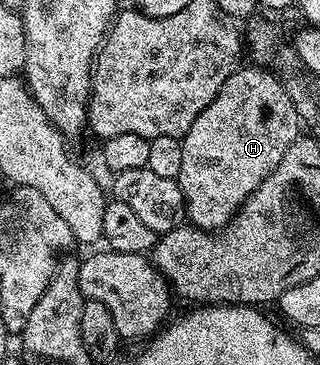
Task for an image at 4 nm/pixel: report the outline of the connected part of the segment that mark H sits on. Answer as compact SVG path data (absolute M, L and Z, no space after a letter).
M242 66L233 72L231 78L223 82L223 90L219 90L207 110L191 122L181 140L181 165L176 181L185 199L188 223L194 228L212 233L224 228L253 191L273 173L275 166L279 166L279 158L287 154L287 146L291 146L302 131L303 125L295 106L291 106L284 83L272 71L266 71Z

